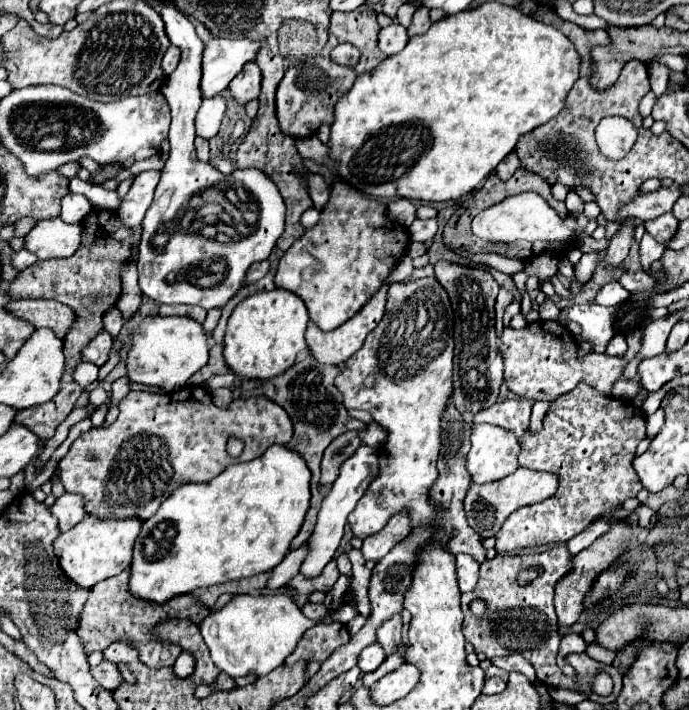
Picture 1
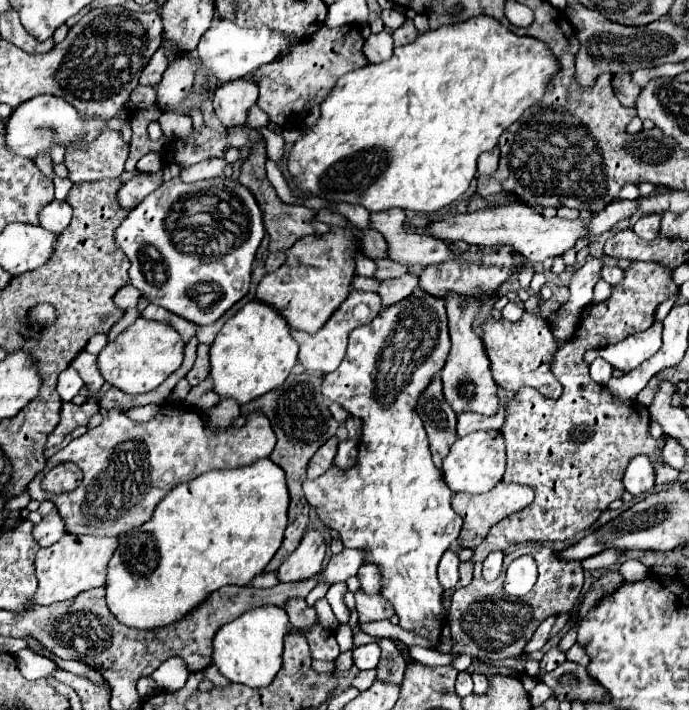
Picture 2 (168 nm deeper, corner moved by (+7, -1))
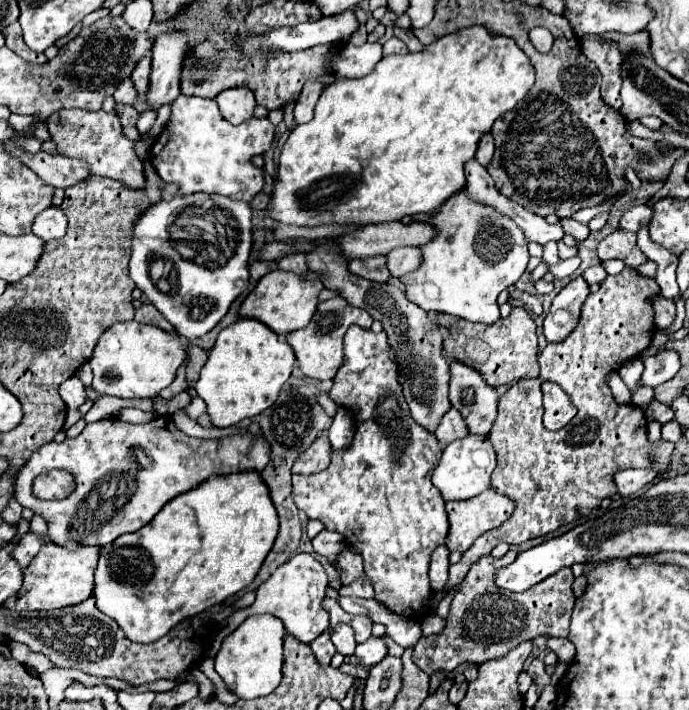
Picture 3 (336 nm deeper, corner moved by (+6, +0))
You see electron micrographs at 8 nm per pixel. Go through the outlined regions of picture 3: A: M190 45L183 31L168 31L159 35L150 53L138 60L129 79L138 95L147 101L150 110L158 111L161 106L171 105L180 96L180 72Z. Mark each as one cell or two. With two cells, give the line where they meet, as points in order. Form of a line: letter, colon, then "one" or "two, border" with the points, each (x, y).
A: two, border (150, 53), (149, 84), (144, 96)

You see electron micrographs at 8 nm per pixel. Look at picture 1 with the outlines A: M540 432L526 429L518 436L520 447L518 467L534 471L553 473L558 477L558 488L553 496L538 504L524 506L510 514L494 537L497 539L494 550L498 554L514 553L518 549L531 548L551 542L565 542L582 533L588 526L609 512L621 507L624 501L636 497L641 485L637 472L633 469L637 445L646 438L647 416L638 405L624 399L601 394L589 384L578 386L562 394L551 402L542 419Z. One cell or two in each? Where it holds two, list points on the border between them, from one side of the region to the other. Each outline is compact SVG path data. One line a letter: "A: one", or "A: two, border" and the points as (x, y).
A: one

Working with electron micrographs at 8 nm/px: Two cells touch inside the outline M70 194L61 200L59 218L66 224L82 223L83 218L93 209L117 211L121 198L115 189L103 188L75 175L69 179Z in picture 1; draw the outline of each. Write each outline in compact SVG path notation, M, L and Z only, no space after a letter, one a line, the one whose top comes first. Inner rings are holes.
M76 175L69 179L68 188L70 193L82 194L82 196L89 199L94 209L117 211L122 202L115 189L105 190L103 186L81 180Z
M66 194L61 200L59 218L66 224L82 223L83 218L89 214L94 207L91 201L82 194Z

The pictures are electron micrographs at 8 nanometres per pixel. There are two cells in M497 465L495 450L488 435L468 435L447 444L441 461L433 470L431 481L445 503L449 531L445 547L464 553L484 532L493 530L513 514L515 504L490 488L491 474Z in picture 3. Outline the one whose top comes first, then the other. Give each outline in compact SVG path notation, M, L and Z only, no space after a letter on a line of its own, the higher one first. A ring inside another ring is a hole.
M468 435L443 448L441 461L433 470L431 481L445 501L470 500L490 488L491 474L496 465L495 450L488 435Z
M491 488L470 500L446 501L445 510L448 516L449 531L446 542L444 542L445 547L449 551L458 550L464 553L484 532L489 532L506 522L513 514L513 509L515 509L515 504L510 498L494 492Z

